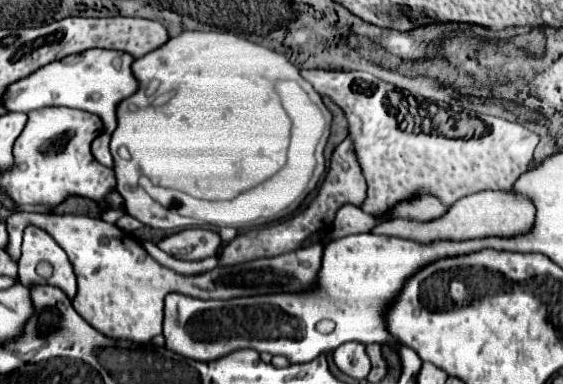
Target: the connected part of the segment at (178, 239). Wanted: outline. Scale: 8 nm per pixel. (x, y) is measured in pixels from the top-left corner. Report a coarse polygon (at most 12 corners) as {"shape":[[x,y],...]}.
{"shape":[[188,228],[158,242],[178,260],[218,254],[220,236]]}

